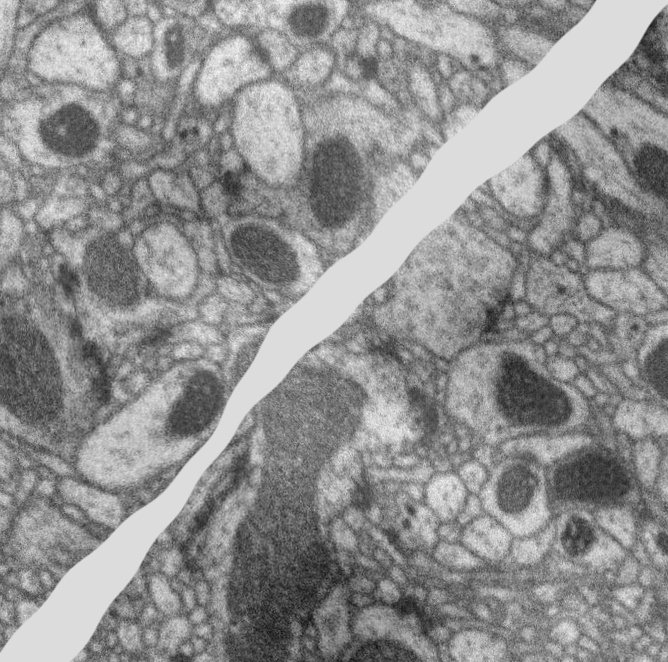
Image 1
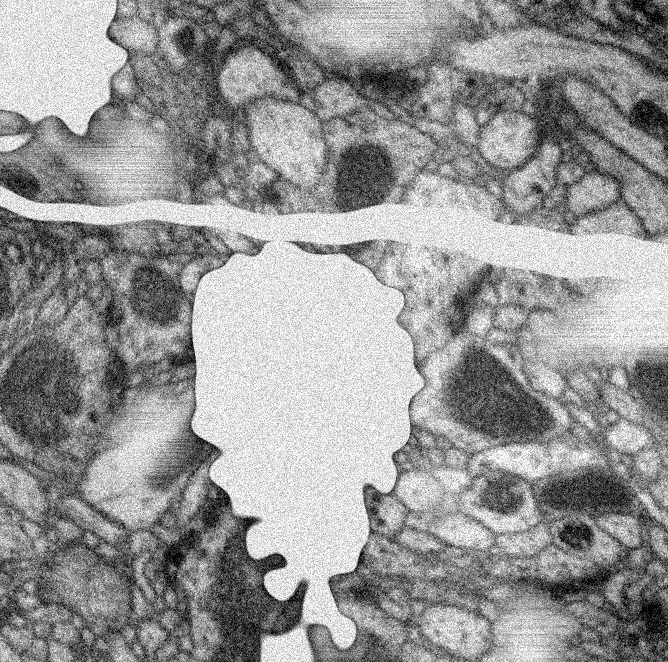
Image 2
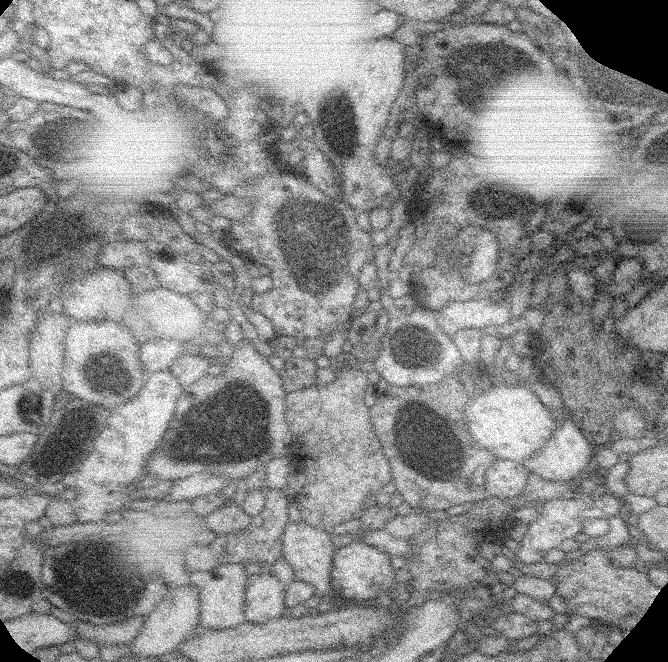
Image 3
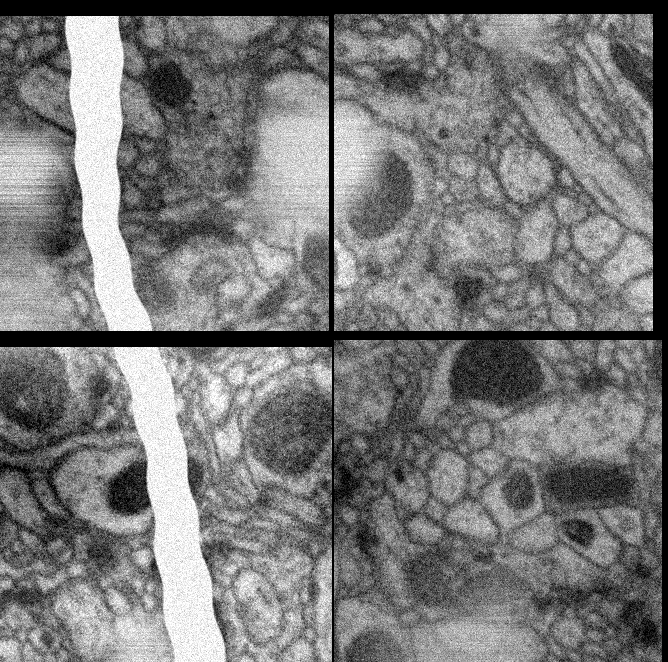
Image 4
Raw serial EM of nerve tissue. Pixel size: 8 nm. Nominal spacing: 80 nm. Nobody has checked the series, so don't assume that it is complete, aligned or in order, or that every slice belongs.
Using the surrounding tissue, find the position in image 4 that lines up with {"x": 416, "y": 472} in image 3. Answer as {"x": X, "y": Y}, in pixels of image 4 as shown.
{"x": 406, "y": 186}

